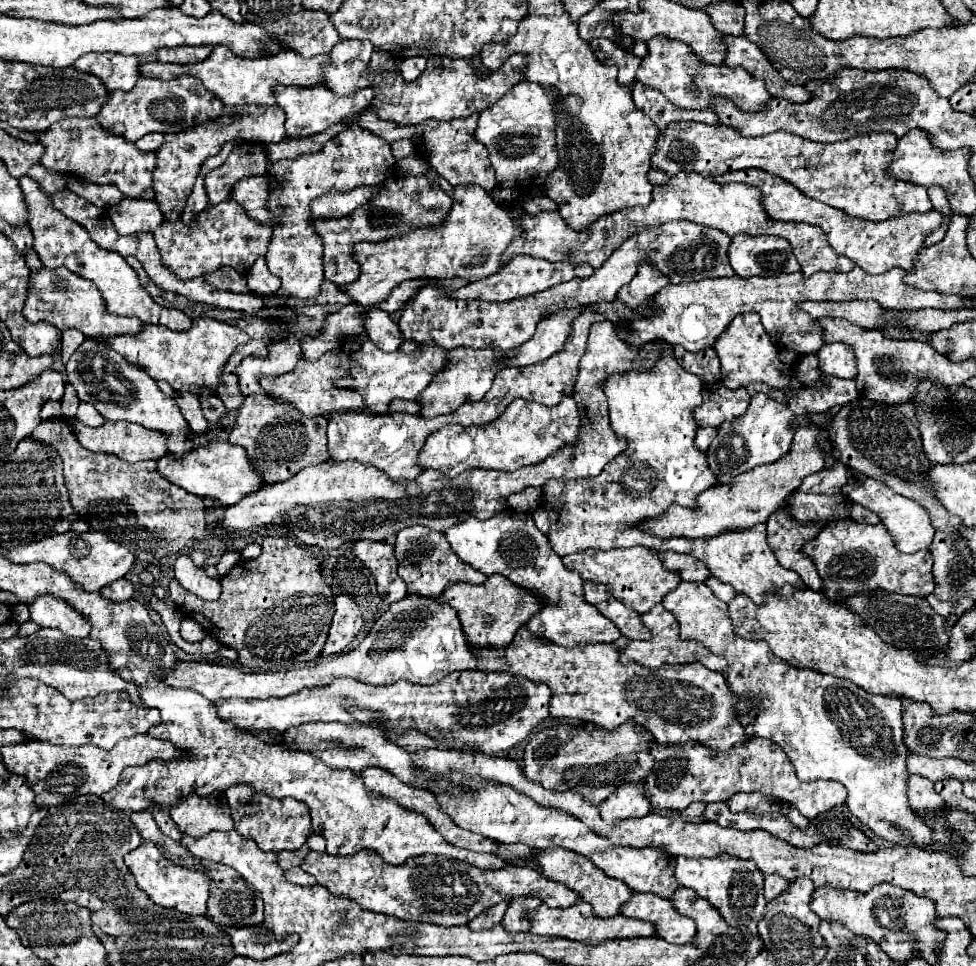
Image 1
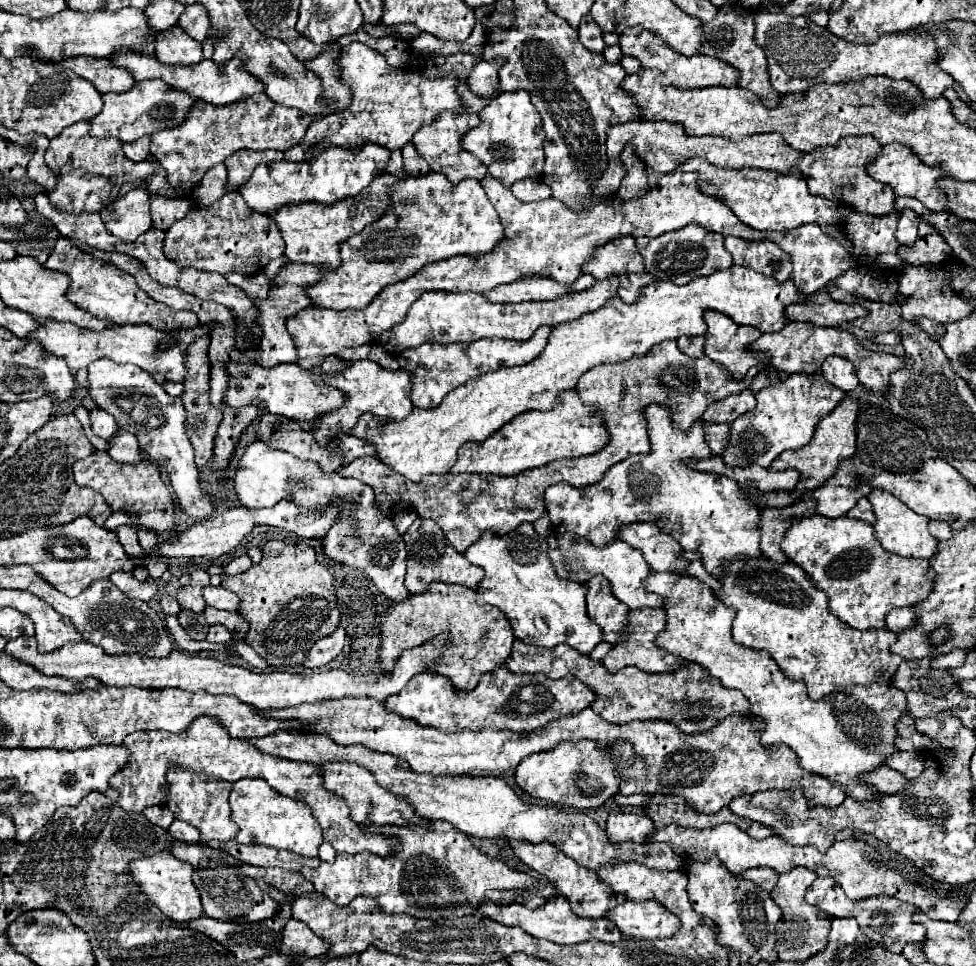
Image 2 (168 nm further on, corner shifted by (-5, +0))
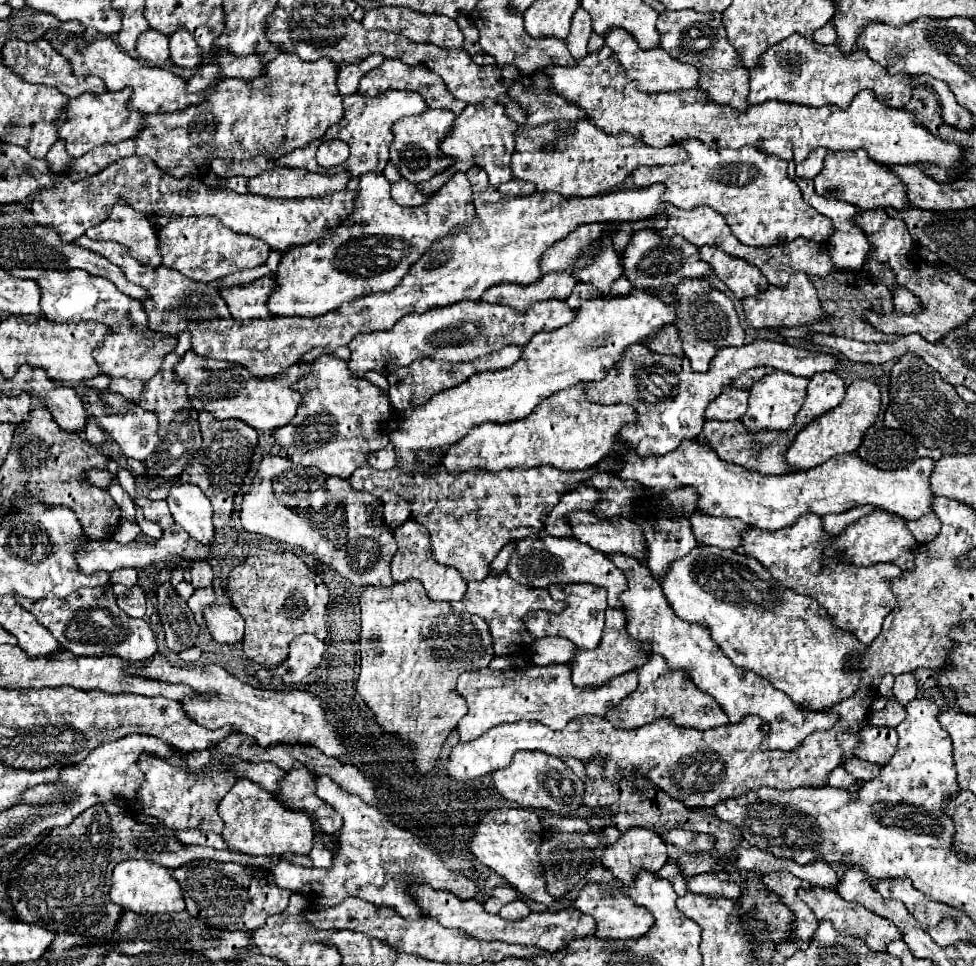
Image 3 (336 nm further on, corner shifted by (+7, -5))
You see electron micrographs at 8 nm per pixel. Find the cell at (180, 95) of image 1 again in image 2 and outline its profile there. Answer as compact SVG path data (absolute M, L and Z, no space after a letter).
M142 80L142 82L136 82L128 92L122 92L122 94L108 92L102 96L102 100L104 100L104 106L102 106L100 114L90 120L90 136L94 136L94 138L114 136L122 142L134 142L142 136L152 136L154 132L158 132L162 128L172 128L174 124L180 124L182 116L186 116L186 112L190 110L190 104L196 102L196 100L190 100L190 96L182 96L182 92L174 92L172 88L164 88L162 80Z

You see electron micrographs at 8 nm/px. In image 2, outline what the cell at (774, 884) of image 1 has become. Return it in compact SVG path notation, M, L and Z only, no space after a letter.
M754 868L754 870L746 870L742 874L744 880L750 880L754 882L756 886L760 886L762 890L772 890L774 884L778 882L778 872L774 872L772 868Z

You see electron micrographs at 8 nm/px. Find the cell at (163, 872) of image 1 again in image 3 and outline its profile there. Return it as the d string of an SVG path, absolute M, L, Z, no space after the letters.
M128 859L114 867L110 899L122 909L142 913L142 915L166 915L166 913L184 911L184 899L182 899L178 881L172 879L166 867L156 865L152 861L144 861L144 859Z

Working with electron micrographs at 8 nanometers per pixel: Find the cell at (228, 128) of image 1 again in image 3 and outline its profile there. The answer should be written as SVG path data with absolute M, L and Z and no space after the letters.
M280 53L268 63L262 79L220 79L204 103L170 115L148 115L146 127L134 139L136 155L150 157L172 177L198 179L210 173L210 163L216 157L244 161L264 155L276 161L280 155L320 139L330 125L342 119L344 109L336 75L338 69L328 57L310 63L290 53Z

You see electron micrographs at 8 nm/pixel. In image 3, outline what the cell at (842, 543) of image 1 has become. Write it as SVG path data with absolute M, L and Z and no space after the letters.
M814 513L802 515L802 519L792 527L780 531L752 527L742 537L744 553L756 557L766 569L770 569L774 579L800 595L816 599L818 605L830 613L830 621L834 621L834 625L846 629L858 641L870 645L870 641L878 637L884 617L890 613L890 609L894 609L894 593L890 589L890 581L892 577L900 577L902 571L890 563L860 567L848 563L842 553L828 557L824 551L830 541L834 541L834 535L824 531L822 517L814 517Z

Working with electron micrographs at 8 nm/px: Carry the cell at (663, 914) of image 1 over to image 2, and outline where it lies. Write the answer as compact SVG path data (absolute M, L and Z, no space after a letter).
M624 902L608 912L618 930L632 938L666 938L678 932L678 918L658 902Z

